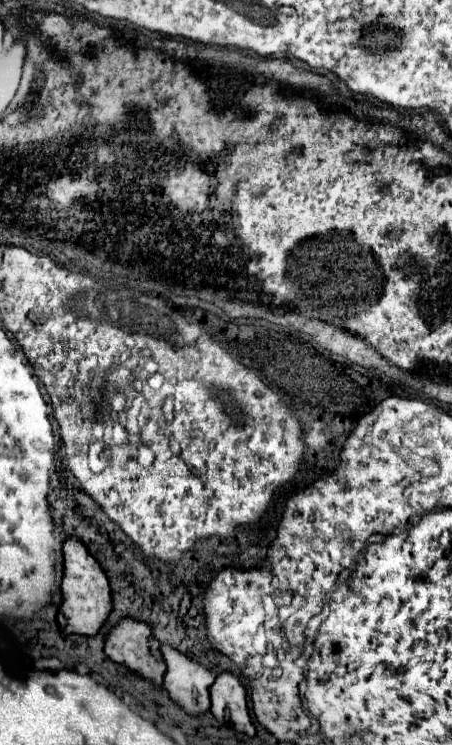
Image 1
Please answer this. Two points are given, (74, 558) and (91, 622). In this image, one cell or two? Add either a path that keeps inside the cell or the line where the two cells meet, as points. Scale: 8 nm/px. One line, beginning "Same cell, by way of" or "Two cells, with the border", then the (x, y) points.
Same cell, by way of (83, 562), (89, 567), (91, 585), (101, 606)

